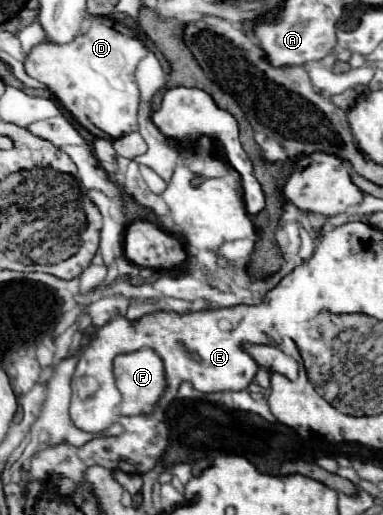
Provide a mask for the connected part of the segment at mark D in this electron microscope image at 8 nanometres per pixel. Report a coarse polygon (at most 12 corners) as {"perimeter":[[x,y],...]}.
{"perimeter":[[93,17],[71,43],[35,45],[33,79],[95,137],[137,131],[147,45]]}

